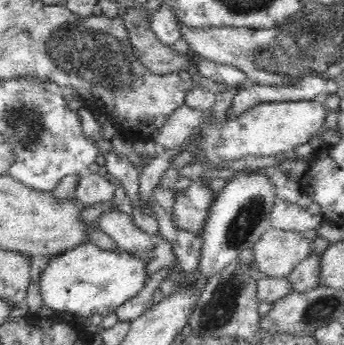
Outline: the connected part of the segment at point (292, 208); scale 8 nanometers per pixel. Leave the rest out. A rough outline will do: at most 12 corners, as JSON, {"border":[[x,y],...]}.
{"border":[[281,197],[274,202],[271,227],[303,232],[326,221]]}

